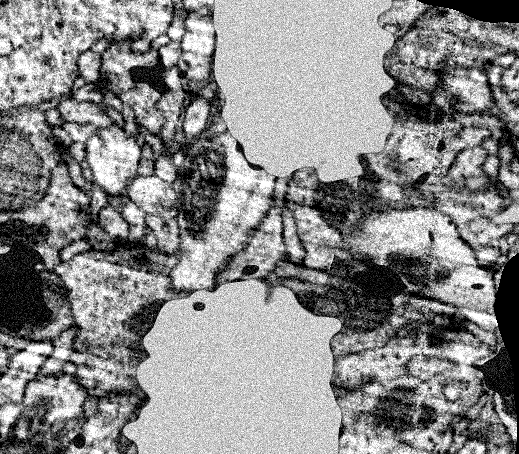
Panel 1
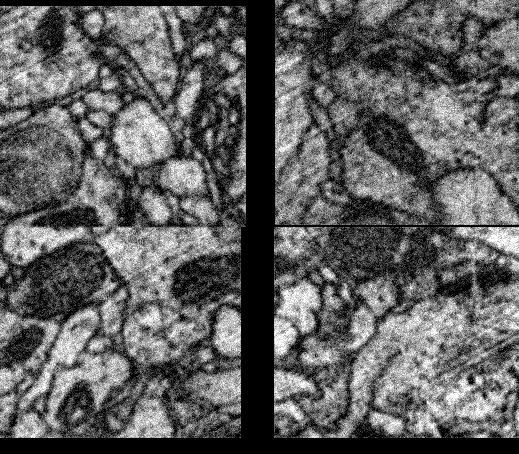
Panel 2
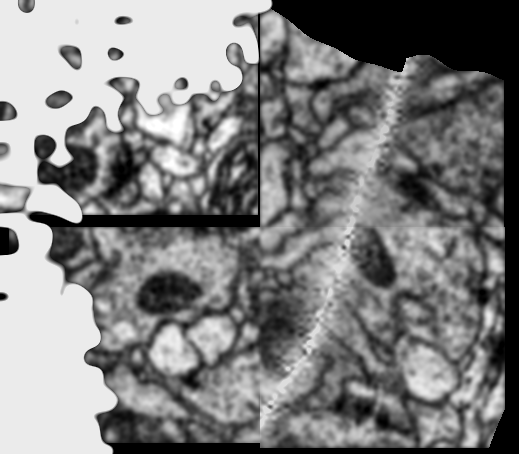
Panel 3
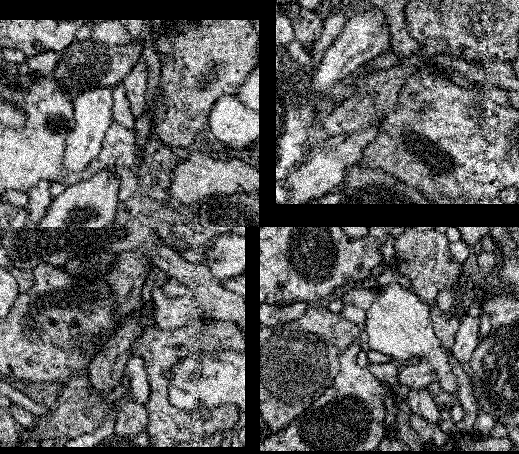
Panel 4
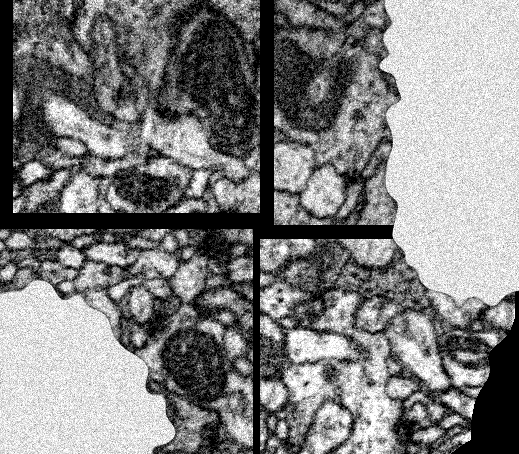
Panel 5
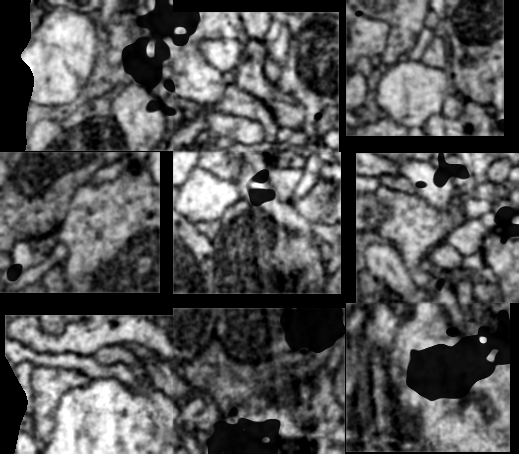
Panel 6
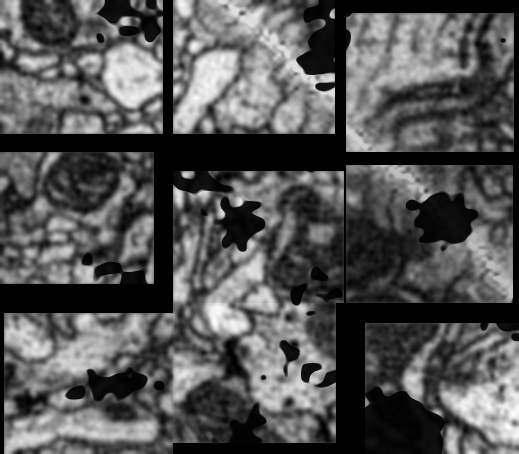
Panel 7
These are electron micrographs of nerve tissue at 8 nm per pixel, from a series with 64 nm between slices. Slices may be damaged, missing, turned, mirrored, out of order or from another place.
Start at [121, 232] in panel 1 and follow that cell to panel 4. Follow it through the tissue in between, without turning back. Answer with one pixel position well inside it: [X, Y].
[420, 401]

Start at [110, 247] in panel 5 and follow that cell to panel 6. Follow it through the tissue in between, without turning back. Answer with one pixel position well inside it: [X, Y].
[361, 161]

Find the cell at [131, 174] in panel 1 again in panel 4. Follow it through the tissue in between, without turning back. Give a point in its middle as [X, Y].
[399, 324]

